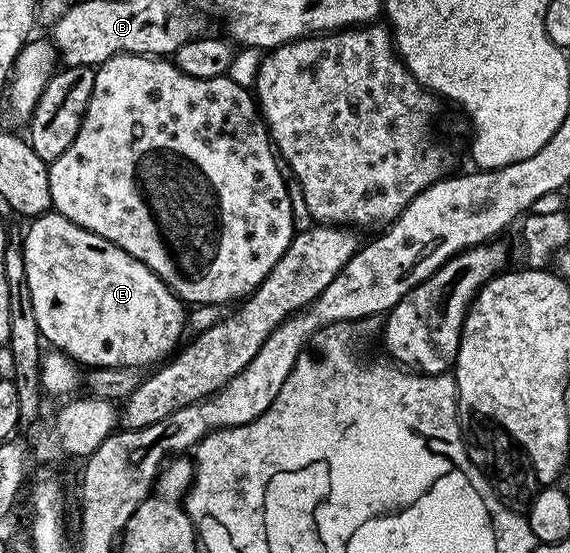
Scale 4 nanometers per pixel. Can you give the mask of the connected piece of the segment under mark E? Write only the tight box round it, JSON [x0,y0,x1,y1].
[21,210,188,370]

